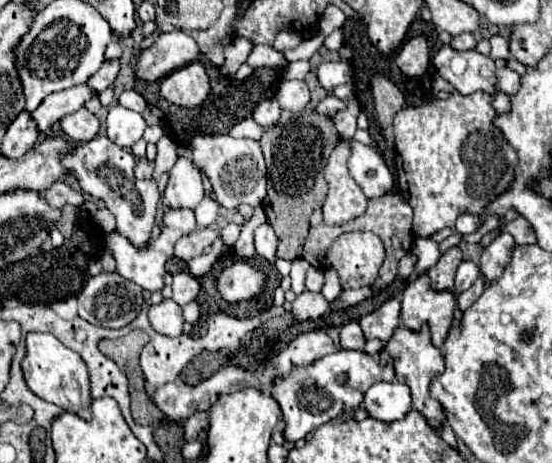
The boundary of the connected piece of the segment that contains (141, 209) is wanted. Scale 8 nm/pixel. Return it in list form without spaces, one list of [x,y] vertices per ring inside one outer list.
[[[96,135],[88,143],[78,143],[72,147],[68,155],[64,155],[64,169],[72,175],[82,191],[92,199],[102,199],[106,207],[116,217],[116,231],[128,237],[134,245],[142,247],[150,241],[150,231],[155,224],[156,205],[160,193],[156,189],[156,181],[138,181],[134,177],[134,155],[118,145],[114,145],[108,137]]]

